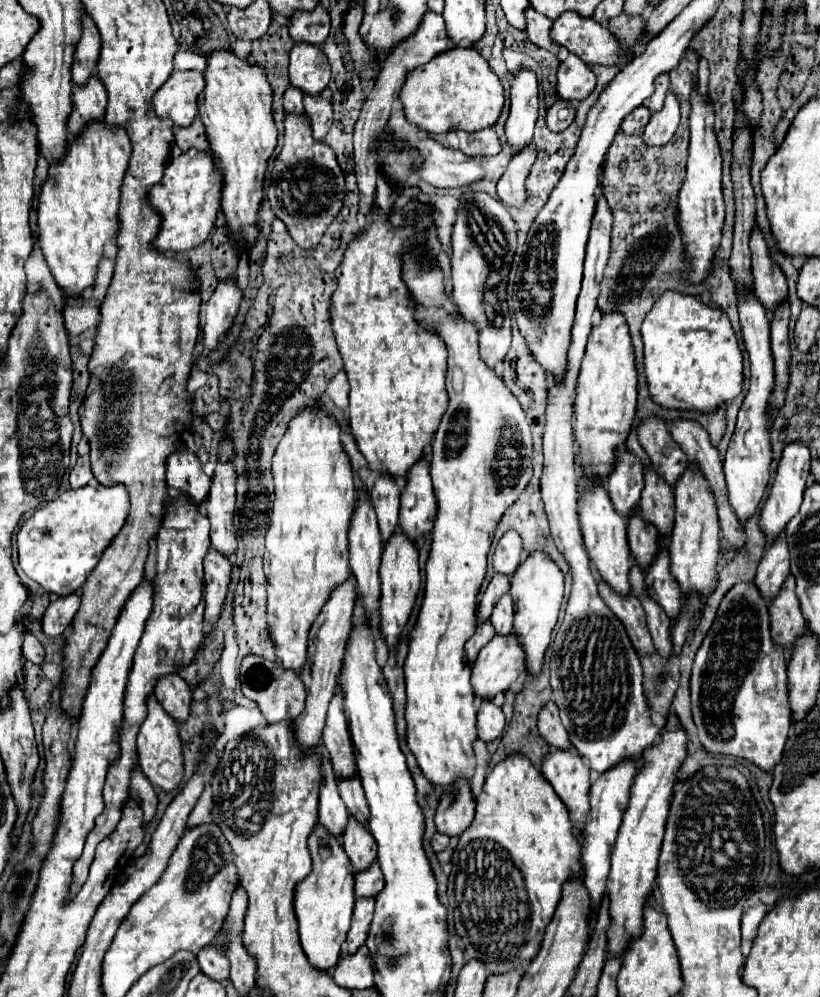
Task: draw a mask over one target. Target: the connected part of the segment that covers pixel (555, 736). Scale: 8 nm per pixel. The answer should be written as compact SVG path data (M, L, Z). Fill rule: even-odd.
M550 701L550 703L540 711L538 729L540 729L540 735L546 739L546 743L548 743L550 747L560 749L560 751L572 749L572 743L568 741L568 733L566 733L566 729L564 729L564 725L560 723L556 703Z

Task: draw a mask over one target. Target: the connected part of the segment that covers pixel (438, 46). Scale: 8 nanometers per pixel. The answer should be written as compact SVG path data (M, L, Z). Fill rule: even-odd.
M428 11L418 27L418 31L414 33L414 37L410 37L406 43L398 45L388 59L384 61L378 77L376 77L376 85L372 89L372 93L368 95L362 113L356 121L356 129L354 129L354 173L358 179L358 191L360 191L360 211L364 215L370 215L374 209L374 199L376 199L376 179L378 179L378 153L376 153L376 143L374 139L378 137L380 129L388 123L390 113L392 113L392 105L400 95L400 89L406 81L406 75L410 71L414 71L416 67L428 63L432 57L444 53L450 47L448 35L446 35L446 27L444 27L444 19L442 15L436 15L432 11Z

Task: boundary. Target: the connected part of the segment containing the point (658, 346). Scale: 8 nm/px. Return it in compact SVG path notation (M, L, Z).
M664 293L660 301L652 307L642 323L644 341L644 369L648 391L654 403L664 409L696 409L702 413L714 413L726 401L740 395L744 375L742 375L742 351L738 347L734 329L722 311L712 311L708 305L692 295L684 293Z

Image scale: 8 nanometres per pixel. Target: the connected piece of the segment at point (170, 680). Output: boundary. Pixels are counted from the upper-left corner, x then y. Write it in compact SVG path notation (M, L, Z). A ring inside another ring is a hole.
M166 675L160 677L154 691L156 699L164 707L164 711L178 723L184 723L190 713L192 703L192 689L180 675Z

